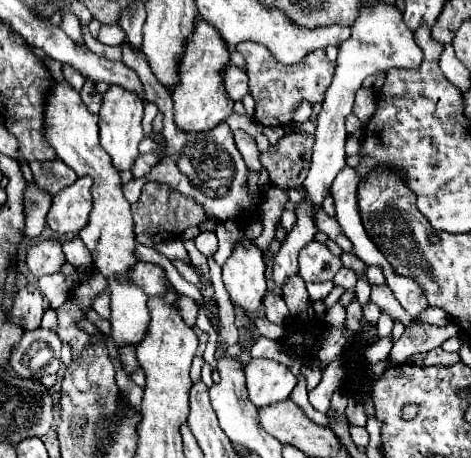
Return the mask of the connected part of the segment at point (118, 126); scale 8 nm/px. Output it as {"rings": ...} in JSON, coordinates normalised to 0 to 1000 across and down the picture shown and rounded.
{"rings":[[[236,186],[231,199],[219,207],[219,234],[210,242],[210,282],[214,282],[214,321],[236,338],[240,365],[248,373],[270,373],[282,365],[287,347],[295,343],[291,317],[304,303],[304,221],[287,207],[274,203],[270,194],[253,186]]]}

